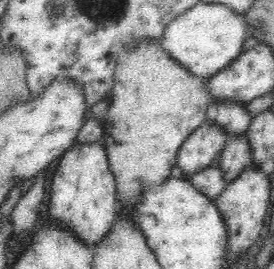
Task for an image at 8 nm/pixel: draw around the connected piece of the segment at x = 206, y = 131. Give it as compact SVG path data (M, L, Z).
M202 122L182 141L176 153L176 166L182 170L183 177L188 179L192 174L207 168L228 140L218 124Z

